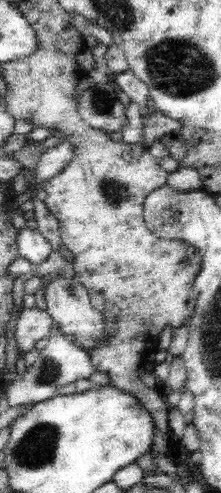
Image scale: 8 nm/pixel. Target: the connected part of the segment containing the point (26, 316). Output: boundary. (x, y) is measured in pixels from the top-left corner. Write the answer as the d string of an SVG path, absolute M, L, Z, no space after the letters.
M36 306L31 309L23 309L20 318L16 322L16 345L20 347L22 356L19 356L16 362L17 374L23 376L26 372L24 354L34 348L36 342L47 338L52 332L54 326L53 318L48 311Z

